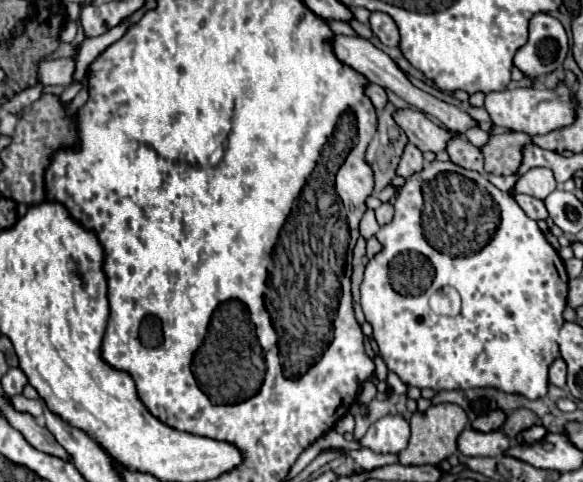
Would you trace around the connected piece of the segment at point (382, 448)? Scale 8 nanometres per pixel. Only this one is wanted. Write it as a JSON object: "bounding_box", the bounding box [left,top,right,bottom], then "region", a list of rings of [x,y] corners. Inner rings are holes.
{"bounding_box":[362,415,410,453],"region":[[[386,415],[362,437],[362,445],[376,453],[400,453],[410,439],[408,421],[402,415]]]}

